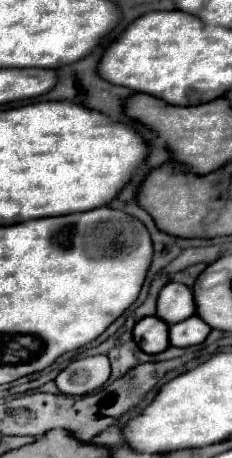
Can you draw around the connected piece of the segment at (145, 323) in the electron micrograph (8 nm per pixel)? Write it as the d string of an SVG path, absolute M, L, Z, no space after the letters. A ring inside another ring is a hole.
M144 317L134 327L134 341L144 353L162 353L170 347L168 325L158 317Z

